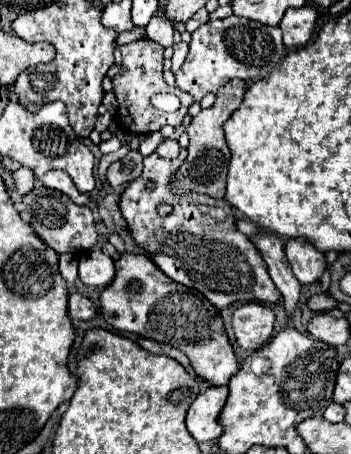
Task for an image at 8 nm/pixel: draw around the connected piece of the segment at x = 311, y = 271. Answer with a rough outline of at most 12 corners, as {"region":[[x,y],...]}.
{"region":[[304,238],[288,240],[286,258],[300,284],[326,270],[324,254]]}

